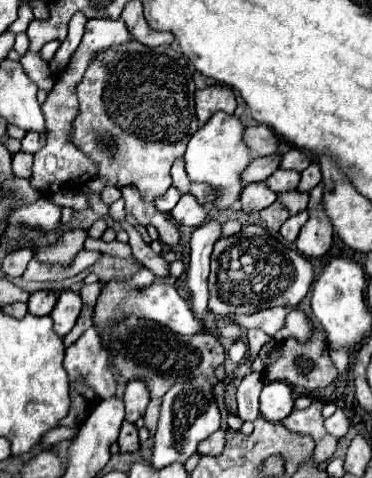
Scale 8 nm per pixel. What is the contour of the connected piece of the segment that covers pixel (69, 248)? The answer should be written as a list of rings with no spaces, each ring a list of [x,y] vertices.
[[[69,229],[53,245],[39,247],[35,251],[35,259],[41,263],[49,263],[49,265],[55,263],[55,265],[67,267],[73,261],[73,257],[83,249],[85,239],[87,239],[87,231]]]

